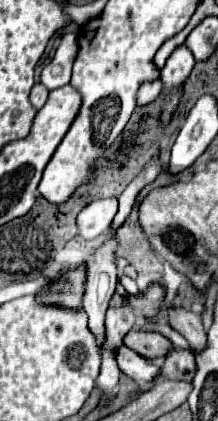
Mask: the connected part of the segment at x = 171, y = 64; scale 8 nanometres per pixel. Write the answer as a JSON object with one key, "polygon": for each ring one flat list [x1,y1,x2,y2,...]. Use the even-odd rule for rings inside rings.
{"polygon":[[187,45,175,47,171,57,167,59,165,67,161,69,161,81,165,87,165,109,163,109,163,123,169,121,171,113,175,111,179,103,179,83,191,73,191,67,195,65,193,53,187,49]]}

